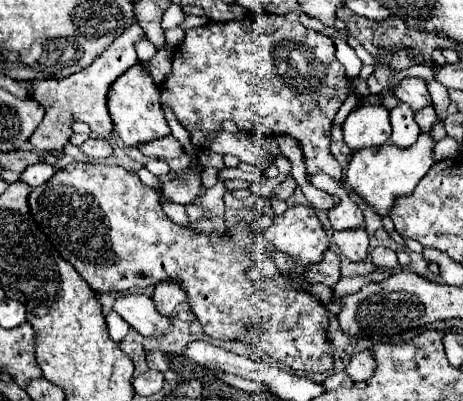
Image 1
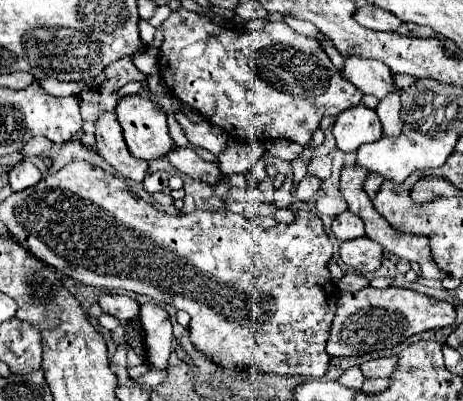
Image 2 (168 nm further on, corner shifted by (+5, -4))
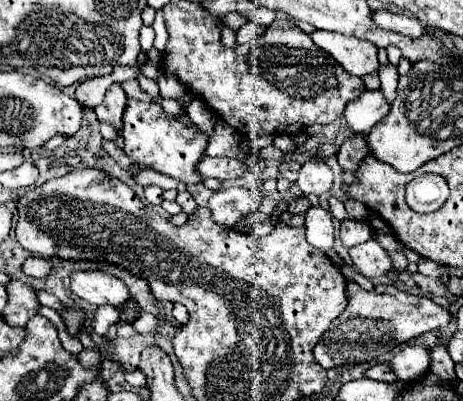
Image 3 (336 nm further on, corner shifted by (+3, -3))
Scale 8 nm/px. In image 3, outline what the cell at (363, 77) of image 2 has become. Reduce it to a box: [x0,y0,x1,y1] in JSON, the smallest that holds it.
[309,29,379,77]

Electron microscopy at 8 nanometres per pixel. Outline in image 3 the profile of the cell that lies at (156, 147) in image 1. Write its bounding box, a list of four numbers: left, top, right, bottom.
[197,157,247,181]

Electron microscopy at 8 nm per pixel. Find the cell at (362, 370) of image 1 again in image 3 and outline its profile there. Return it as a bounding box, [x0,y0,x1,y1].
[391,345,429,383]

